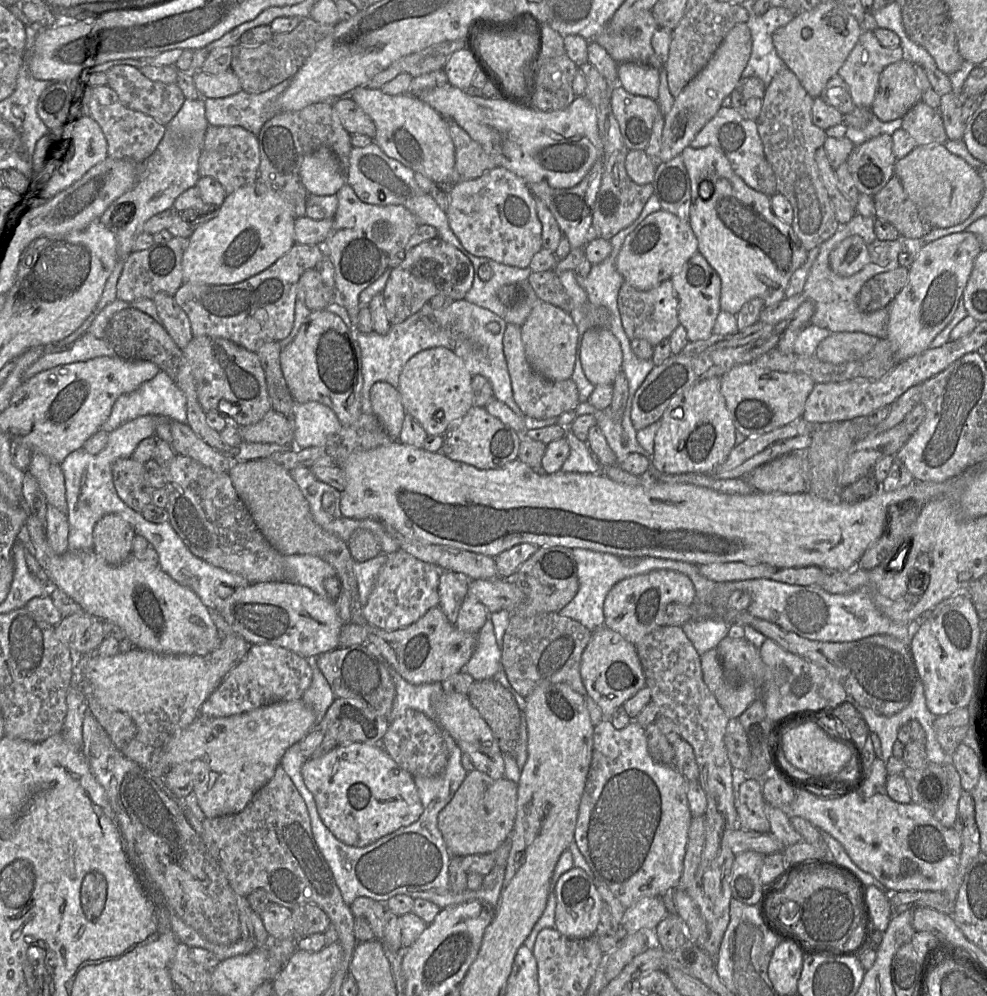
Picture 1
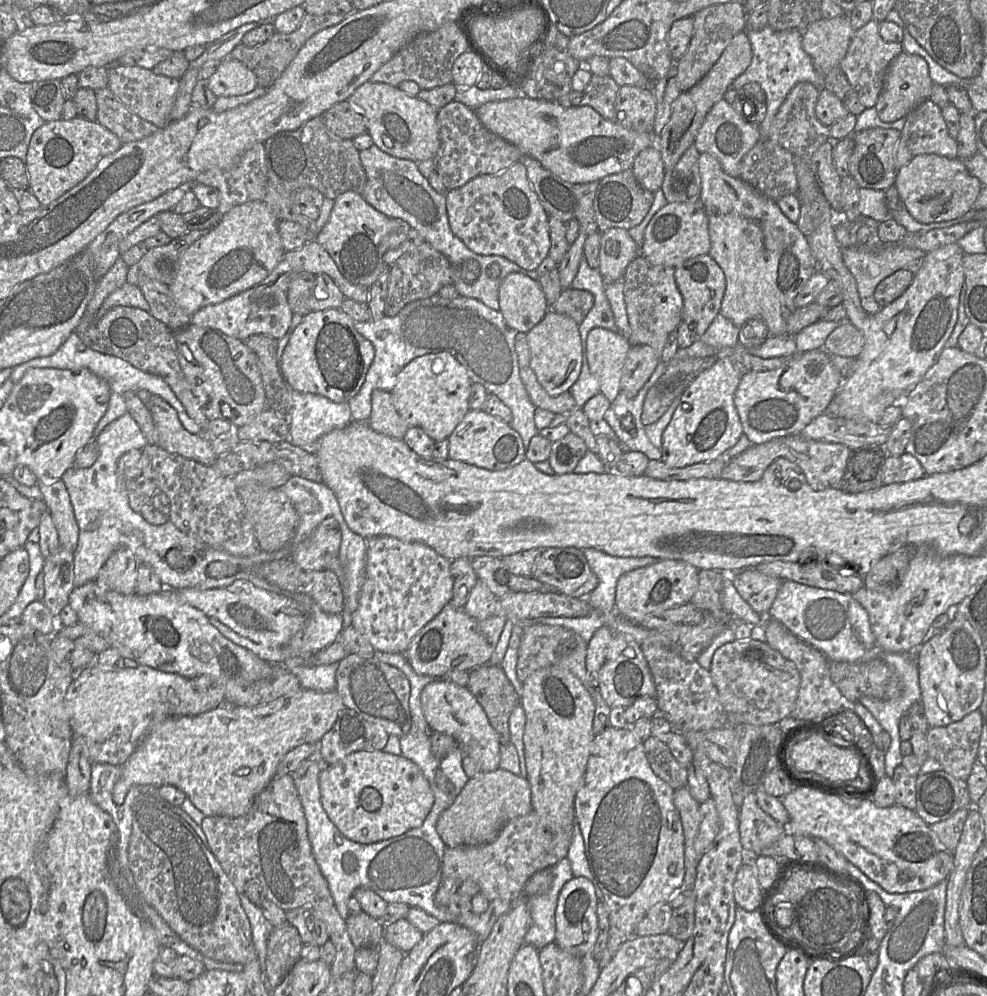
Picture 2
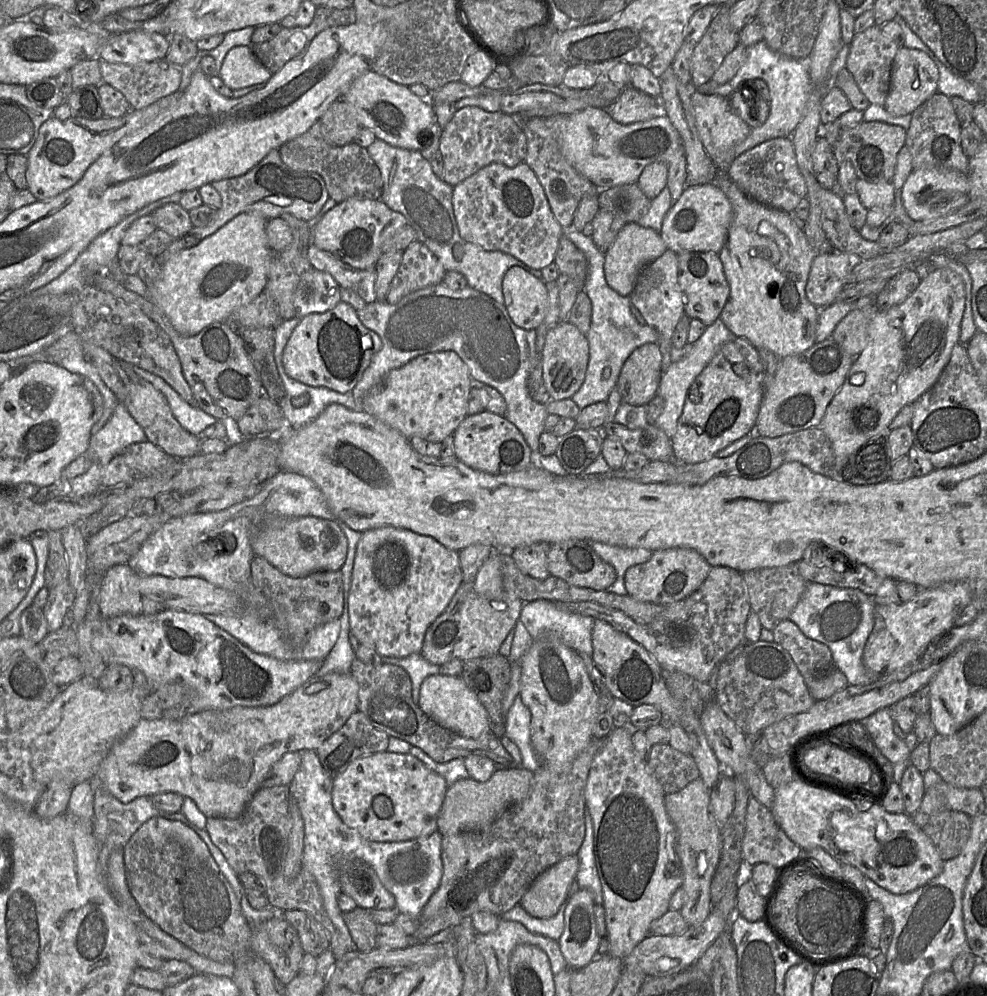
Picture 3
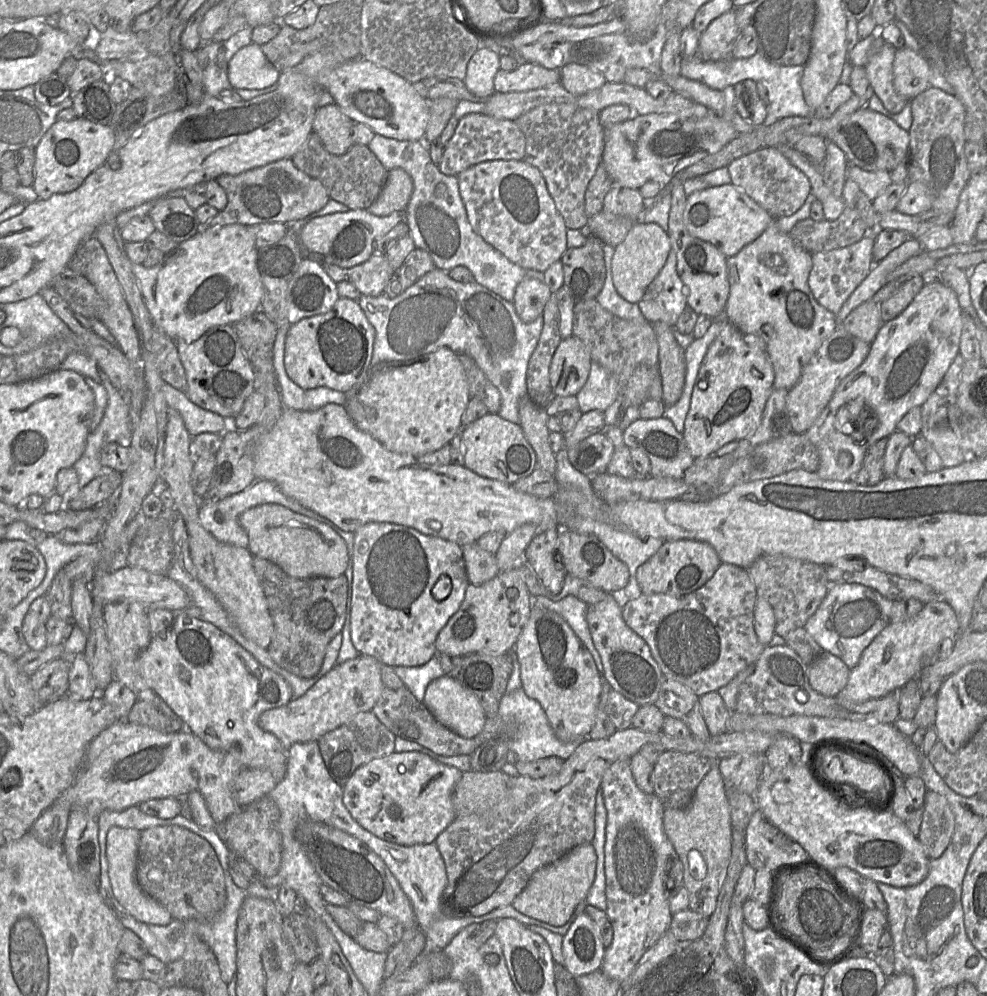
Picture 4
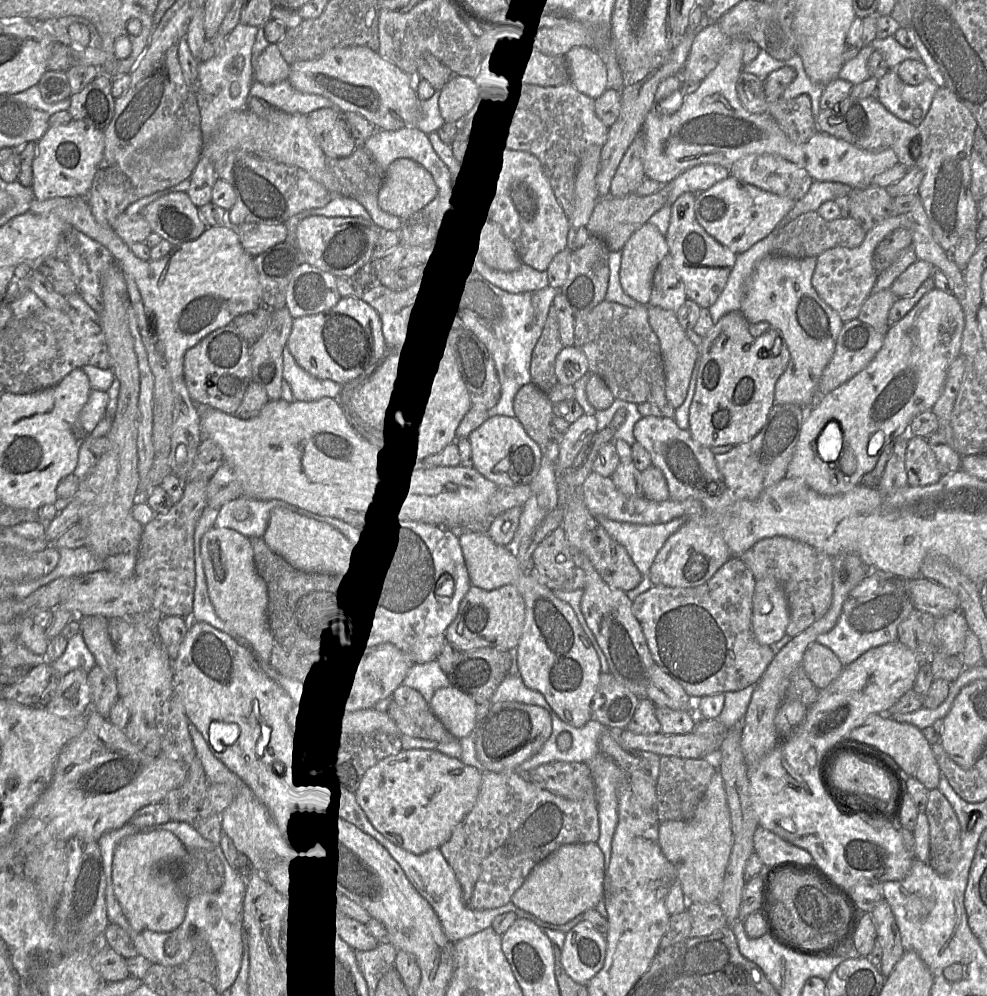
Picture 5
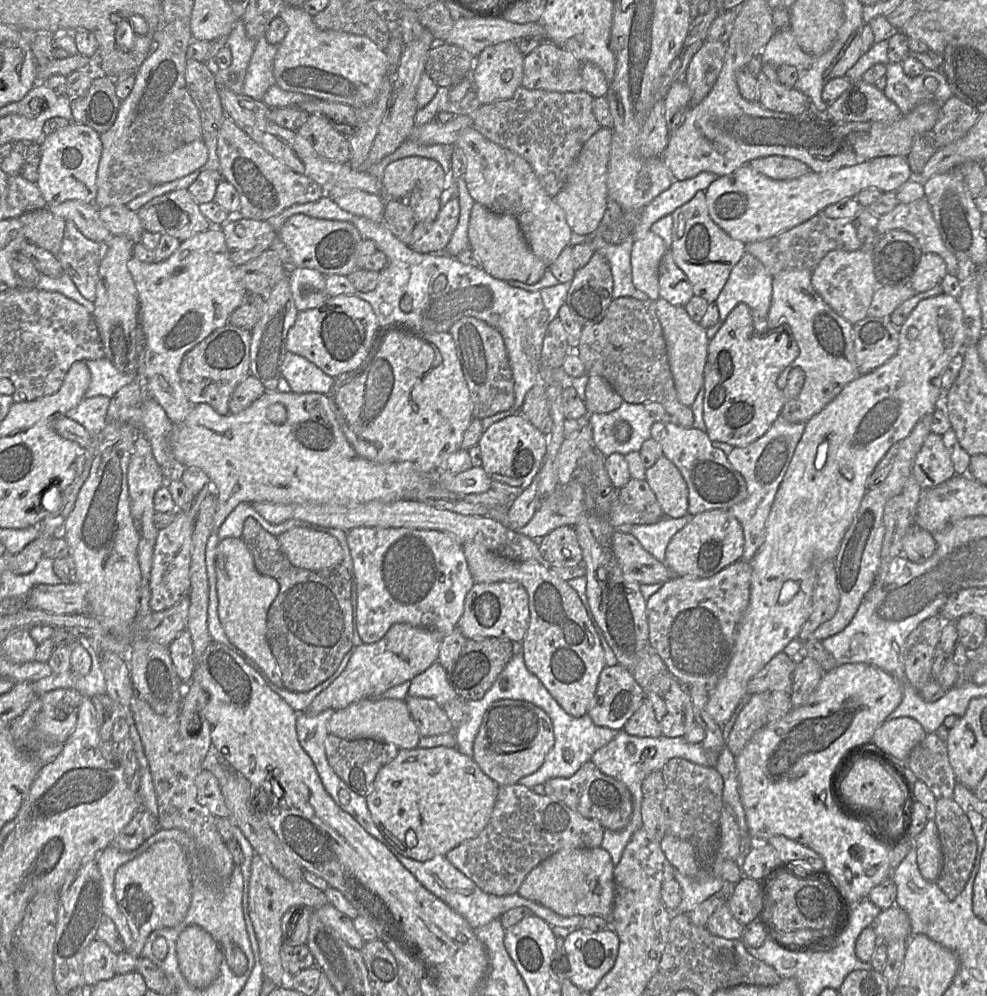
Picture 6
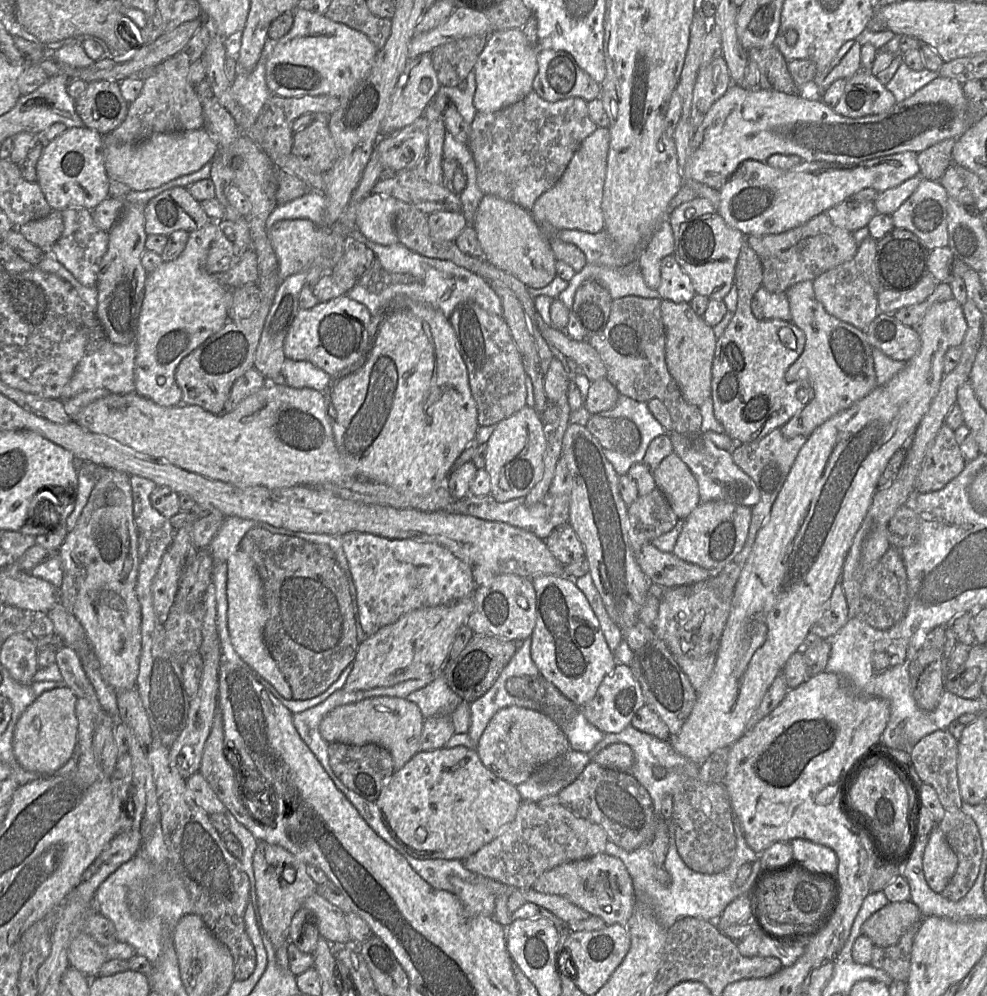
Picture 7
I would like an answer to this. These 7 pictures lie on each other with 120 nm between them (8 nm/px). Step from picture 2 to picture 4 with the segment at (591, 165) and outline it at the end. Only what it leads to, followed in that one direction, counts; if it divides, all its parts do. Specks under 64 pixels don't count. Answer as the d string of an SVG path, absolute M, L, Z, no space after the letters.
M709 113L701 119L690 120L682 120L674 114L635 114L624 122L604 127L601 163L612 178L612 182L620 186L639 190L646 182L655 181L664 187L677 173L719 152L738 135L730 122L714 113Z

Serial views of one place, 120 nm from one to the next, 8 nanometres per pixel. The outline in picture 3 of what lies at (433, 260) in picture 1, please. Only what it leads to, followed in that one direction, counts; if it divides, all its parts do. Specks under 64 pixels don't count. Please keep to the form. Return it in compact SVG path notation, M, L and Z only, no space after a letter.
M414 241L403 251L401 264L391 282L385 301L391 305L397 304L412 292L442 283L445 274L446 270L436 255L424 243Z

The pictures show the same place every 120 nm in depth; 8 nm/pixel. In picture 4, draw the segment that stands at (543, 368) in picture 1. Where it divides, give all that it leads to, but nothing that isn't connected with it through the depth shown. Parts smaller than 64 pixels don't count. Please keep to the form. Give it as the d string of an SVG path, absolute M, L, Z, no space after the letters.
M576 336L563 338L550 364L550 382L556 396L576 396L584 386L591 367L591 356Z

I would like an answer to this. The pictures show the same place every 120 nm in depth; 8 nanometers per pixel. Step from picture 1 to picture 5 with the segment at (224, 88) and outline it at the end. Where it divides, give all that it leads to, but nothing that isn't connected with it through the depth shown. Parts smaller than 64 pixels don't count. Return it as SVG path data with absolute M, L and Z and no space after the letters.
M270 43L256 60L253 79L265 85L275 84L288 78L289 69L277 45Z

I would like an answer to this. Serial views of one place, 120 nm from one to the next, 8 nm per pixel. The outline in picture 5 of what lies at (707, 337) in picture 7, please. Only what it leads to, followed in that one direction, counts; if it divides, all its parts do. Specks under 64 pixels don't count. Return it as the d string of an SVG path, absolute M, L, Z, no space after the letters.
M648 306L648 320L660 342L665 374L666 398L670 405L677 409L687 397L692 371L699 357L699 350L680 325L676 312L658 306Z

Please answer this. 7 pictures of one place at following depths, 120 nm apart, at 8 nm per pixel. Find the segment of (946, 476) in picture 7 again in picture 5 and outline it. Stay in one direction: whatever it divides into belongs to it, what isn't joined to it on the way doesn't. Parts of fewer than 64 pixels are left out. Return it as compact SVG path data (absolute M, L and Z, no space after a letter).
M908 436L905 468L908 484L913 487L935 484L943 475L932 448L920 436Z

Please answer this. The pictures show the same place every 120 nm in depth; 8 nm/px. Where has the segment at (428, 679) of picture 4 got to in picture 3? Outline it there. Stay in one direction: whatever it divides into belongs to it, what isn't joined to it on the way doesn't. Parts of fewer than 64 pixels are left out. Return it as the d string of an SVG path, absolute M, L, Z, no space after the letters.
M412 654L404 658L383 656L382 660L384 663L399 666L408 673L412 682L412 698L416 704L419 703L423 681L429 676L442 674L440 666L428 662L421 654Z

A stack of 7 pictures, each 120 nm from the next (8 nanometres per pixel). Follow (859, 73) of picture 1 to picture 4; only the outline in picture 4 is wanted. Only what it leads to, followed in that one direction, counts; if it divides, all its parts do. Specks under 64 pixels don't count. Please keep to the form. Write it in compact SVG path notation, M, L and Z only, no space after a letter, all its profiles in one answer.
M883 42L874 50L864 66L874 93L891 113L899 113L908 104L908 101L895 91L893 84L893 61L896 50L892 45Z

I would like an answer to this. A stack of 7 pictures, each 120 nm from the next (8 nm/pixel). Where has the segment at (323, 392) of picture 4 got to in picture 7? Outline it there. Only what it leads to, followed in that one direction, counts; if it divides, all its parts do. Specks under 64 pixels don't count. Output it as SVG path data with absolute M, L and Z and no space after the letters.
M288 358L283 363L281 374L289 387L311 388L319 392L325 391L332 379L328 373L311 362Z

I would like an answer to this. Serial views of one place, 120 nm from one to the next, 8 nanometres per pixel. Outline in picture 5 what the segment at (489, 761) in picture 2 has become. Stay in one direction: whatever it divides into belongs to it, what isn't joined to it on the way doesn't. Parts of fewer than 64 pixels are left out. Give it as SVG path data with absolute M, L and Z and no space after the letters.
M453 686L436 690L429 707L455 739L468 736L476 727L477 705Z

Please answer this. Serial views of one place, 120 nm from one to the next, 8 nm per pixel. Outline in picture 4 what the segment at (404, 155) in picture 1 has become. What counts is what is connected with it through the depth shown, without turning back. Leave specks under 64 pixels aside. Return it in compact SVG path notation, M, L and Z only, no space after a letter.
M359 57L322 71L317 84L330 93L354 123L363 123L376 134L397 140L423 140L430 118L430 101L420 96L412 83L387 68Z

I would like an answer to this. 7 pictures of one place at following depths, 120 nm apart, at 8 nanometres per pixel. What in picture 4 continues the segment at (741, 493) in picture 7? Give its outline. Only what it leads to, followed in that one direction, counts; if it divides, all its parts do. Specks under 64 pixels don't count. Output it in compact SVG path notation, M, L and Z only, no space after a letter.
M664 416L660 418L638 418L623 431L623 441L628 448L642 450L650 460L652 477L670 477L680 479L692 465L694 457L690 453L682 433L678 432L672 421Z

